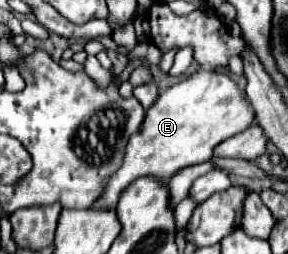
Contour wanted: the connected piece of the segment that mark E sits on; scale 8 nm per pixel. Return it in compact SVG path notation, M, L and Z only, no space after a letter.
M198 70L194 76L162 92L146 110L142 126L128 138L122 166L106 180L100 198L90 206L90 210L116 208L122 190L138 178L150 176L166 184L174 174L178 174L178 170L210 160L218 142L250 128L252 120L254 112L248 108L246 98L228 74Z

